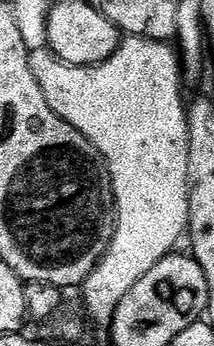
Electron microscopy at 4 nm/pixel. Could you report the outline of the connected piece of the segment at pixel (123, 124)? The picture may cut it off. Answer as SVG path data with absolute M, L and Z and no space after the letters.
M125 36L121 40L120 46L105 61L97 65L68 65L49 52L47 48L29 52L28 58L30 67L34 71L34 79L38 79L38 87L42 87L42 95L46 95L46 103L50 103L50 107L58 116L66 119L66 123L70 123L75 129L82 131L82 135L86 135L86 139L90 139L90 143L94 143L94 147L103 155L104 162L108 164L108 174L112 176L112 194L116 197L116 230L112 236L110 247L104 253L104 258L96 264L94 271L84 280L82 286L82 292L84 292L82 304L87 316L91 320L93 317L98 324L107 326L111 322L118 303L122 303L122 299L126 299L126 291L130 291L130 287L134 287L134 283L138 283L138 279L142 279L142 275L146 275L146 271L150 271L150 267L154 267L154 263L158 263L163 257L173 252L177 248L176 240L183 233L185 236L188 229L188 191L190 188L188 183L188 111L186 97L180 94L182 77L178 72L178 53L171 44L162 41Z

